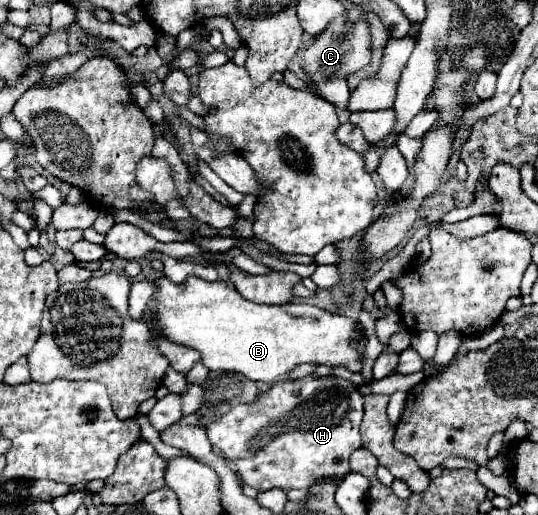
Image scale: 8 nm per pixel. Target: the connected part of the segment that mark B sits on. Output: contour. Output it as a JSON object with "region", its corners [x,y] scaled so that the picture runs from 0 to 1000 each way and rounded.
{"region":[[[296,536],[281,544],[292,555],[284,583],[277,586],[266,625],[292,641],[292,649],[322,668],[351,672],[374,687],[374,703],[388,718],[414,718],[414,722],[448,722],[467,738],[478,742],[511,742],[530,722],[541,722],[548,711],[563,703],[586,707],[619,707],[619,711],[645,711],[652,722],[671,722],[671,687],[664,687],[649,668],[664,652],[664,625],[630,610],[615,610],[597,602],[582,590],[470,590],[467,583],[452,579],[433,551],[414,544],[385,548],[366,536],[344,540],[340,551],[322,551],[314,540]]]}

